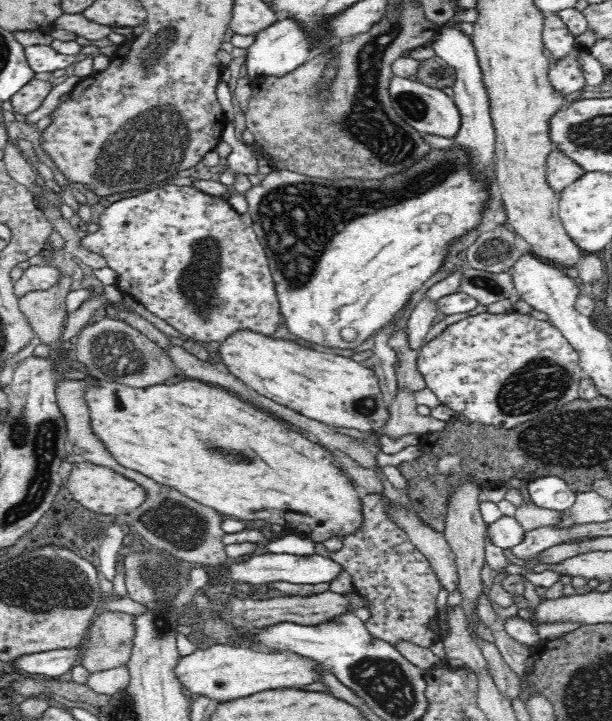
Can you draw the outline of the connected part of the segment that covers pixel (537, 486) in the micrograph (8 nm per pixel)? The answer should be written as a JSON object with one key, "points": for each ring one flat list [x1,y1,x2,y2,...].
{"points":[[556,476,529,481,527,488,528,496,534,505,554,511,569,510,577,495]]}

